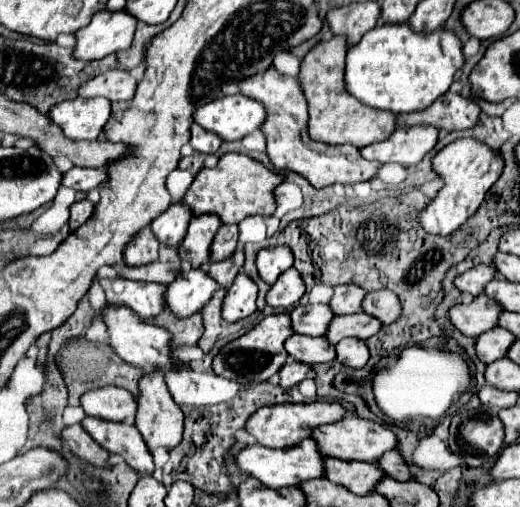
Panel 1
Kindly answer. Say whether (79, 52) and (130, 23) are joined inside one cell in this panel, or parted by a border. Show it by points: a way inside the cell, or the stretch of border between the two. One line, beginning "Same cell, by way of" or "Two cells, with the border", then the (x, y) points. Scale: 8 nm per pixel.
Same cell, by way of (85, 41)

